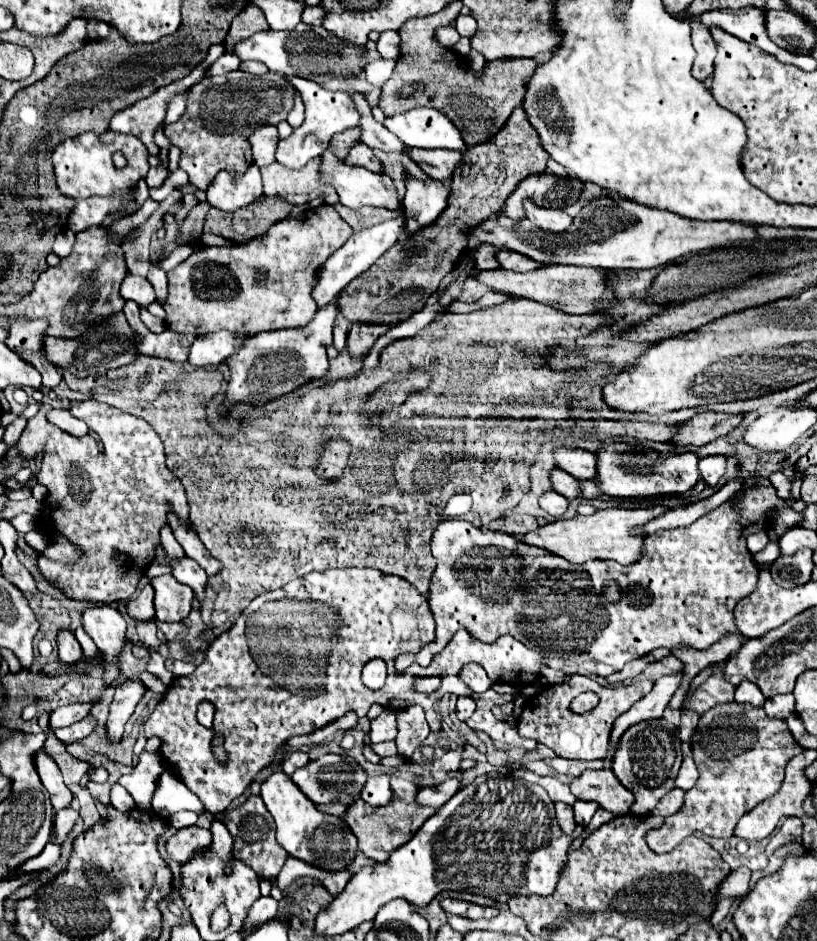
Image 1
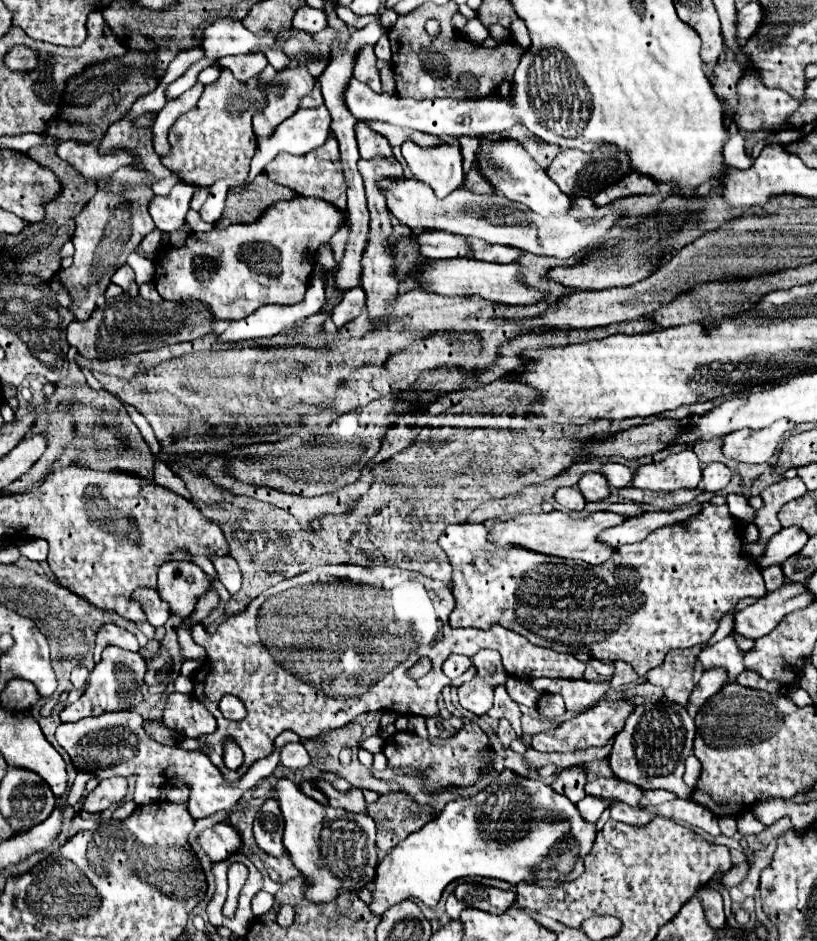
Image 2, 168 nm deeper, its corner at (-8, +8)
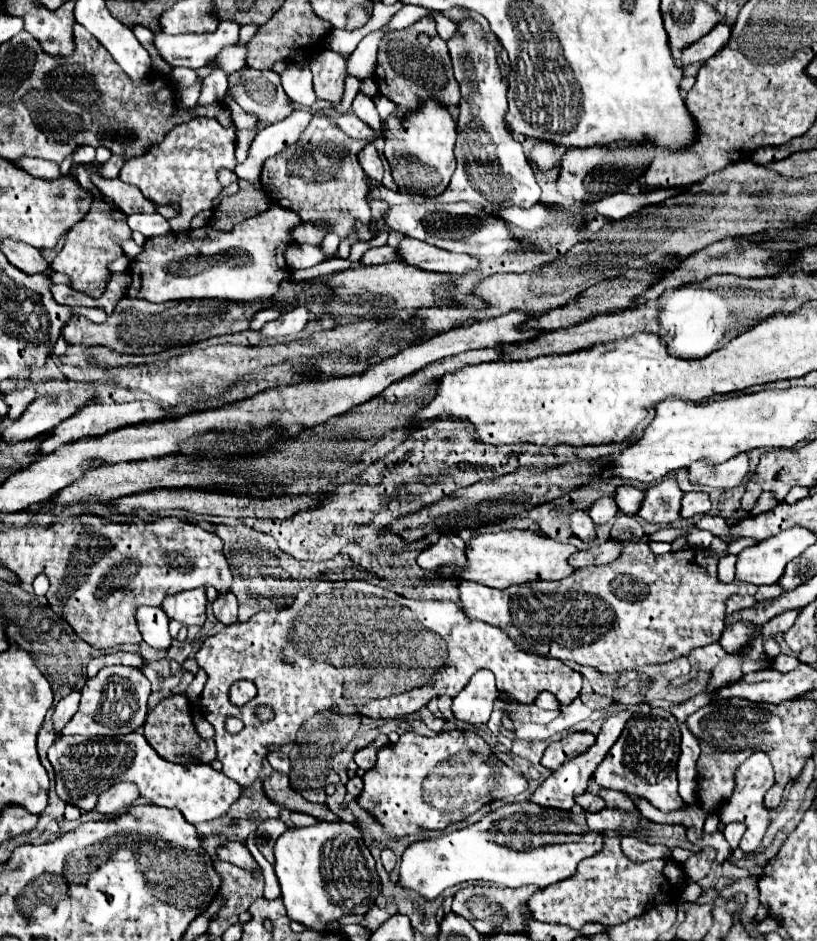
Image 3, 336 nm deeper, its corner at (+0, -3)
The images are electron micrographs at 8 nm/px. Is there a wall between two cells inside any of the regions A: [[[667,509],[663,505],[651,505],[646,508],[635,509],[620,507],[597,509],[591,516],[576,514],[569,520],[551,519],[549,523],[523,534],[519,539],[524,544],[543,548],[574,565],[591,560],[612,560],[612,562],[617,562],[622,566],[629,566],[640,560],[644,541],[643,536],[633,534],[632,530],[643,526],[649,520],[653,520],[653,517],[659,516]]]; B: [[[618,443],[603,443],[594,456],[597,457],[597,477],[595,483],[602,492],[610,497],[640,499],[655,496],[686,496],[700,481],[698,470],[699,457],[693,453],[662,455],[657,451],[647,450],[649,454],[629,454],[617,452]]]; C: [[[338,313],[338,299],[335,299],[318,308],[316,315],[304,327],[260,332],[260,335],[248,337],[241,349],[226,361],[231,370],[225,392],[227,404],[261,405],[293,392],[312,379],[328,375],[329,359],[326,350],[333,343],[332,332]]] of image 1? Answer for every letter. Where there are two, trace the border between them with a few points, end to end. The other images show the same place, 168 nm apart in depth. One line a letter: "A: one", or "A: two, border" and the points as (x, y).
A: one
B: one
C: one

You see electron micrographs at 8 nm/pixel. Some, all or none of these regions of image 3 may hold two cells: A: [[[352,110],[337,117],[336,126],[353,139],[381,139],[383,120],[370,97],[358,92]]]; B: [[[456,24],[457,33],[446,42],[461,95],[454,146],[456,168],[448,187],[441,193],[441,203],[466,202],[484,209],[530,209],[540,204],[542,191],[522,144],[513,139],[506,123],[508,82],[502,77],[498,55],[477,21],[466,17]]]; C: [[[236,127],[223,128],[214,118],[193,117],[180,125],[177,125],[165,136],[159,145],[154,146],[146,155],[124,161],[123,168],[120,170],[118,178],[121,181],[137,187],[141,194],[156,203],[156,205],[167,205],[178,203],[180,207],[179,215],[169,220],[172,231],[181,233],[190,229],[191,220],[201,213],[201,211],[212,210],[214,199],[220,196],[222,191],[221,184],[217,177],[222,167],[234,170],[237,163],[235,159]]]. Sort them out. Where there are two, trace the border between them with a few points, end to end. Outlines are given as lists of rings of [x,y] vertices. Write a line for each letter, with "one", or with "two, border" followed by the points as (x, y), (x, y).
A: two, border (352, 110), (367, 125), (381, 131)
B: one
C: one

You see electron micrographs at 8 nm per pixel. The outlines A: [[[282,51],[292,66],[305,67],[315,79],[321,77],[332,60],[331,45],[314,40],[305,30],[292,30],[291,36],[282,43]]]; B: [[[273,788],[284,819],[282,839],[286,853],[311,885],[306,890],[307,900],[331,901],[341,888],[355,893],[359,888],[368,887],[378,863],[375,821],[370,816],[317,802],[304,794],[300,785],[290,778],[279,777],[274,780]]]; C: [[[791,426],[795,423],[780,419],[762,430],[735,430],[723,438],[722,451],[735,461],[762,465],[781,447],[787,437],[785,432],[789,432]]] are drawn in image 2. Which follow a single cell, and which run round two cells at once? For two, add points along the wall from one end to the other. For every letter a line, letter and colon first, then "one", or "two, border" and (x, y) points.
A: one
B: one
C: one

